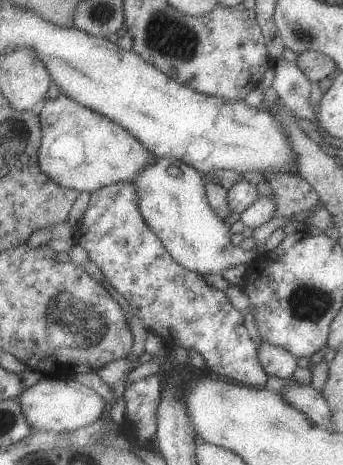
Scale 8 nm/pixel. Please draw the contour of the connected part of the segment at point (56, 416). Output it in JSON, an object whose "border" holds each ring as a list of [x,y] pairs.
{"border":[[[50,375],[44,376],[39,383],[26,389],[18,399],[23,413],[26,415],[30,426],[36,430],[47,430],[50,432],[70,432],[80,427],[87,427],[97,421],[107,403],[97,391],[83,385],[83,383],[65,379],[53,379]]]}

